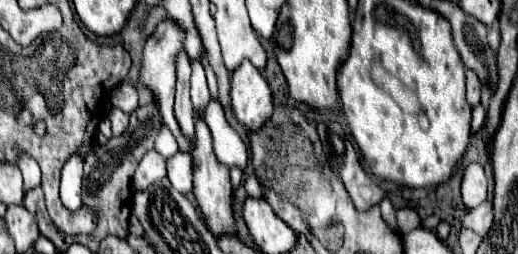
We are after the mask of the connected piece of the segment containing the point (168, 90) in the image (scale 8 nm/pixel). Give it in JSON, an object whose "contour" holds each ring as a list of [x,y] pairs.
{"contour":[[[166,18],[158,24],[158,28],[154,30],[154,34],[148,38],[146,46],[144,46],[144,56],[142,56],[142,68],[140,68],[140,84],[150,92],[150,96],[156,100],[156,106],[162,114],[162,122],[170,128],[170,132],[176,136],[180,150],[182,152],[190,152],[188,148],[188,140],[184,140],[184,136],[180,136],[180,128],[176,124],[174,118],[174,92],[176,92],[176,56],[180,52],[184,52],[184,38],[186,32],[184,28],[174,22],[172,18]]]}

